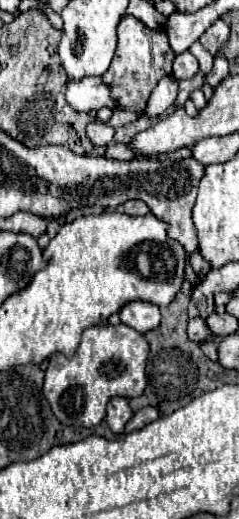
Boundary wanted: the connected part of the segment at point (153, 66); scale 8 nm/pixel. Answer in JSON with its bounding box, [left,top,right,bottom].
[102,16,174,114]

